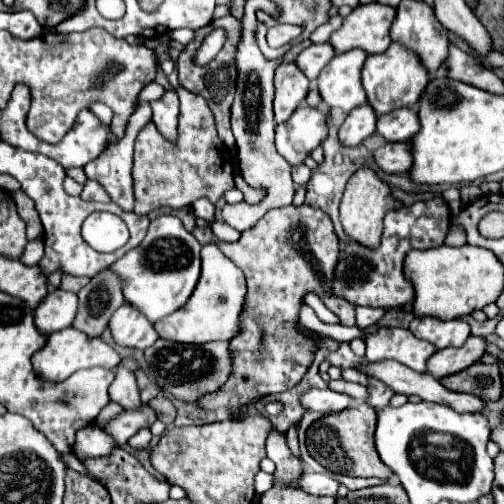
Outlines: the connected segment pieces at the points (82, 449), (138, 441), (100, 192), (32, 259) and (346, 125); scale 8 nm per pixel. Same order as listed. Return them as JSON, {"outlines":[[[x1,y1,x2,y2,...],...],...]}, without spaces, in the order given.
{"outlines":[[[98,425,86,427,86,431,80,431,80,435,76,435,76,447,74,447,74,455,78,459,96,459,96,457,106,457,116,445,116,441,112,441,114,437,108,433,104,433]],[[138,431,136,435,132,435,132,437,128,439,128,445,130,445,132,449,146,449,148,443,150,443,150,439,152,439,152,433,150,433,150,431]],[[86,181,84,191,80,195,84,201,102,201,102,203,110,203,110,195,106,193,106,189,96,183,96,181]],[[34,239,34,241,28,243,28,247,26,247,24,255,20,257,20,261,28,263,28,265,38,265,42,255,44,255,44,243,42,243,42,239]],[[368,103,352,109,340,127,340,141,348,145,360,145,366,137,376,131,376,121,378,115]]]}

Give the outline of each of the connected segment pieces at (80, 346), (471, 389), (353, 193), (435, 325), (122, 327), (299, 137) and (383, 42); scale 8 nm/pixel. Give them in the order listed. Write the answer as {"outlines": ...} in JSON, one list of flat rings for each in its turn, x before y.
{"outlines":[[[74,327,56,331,48,337,48,343,44,349,40,349,34,357,32,357,34,369,40,377,44,379,52,379,52,381,64,381,66,377,70,377,72,373,76,373,78,369,86,369,86,367,106,367,106,369,114,369,120,363,120,355,114,351,112,345,104,343,102,337,90,337]],[[476,363,460,373,442,377,440,383,450,391,474,393,484,401,496,401,502,395,502,379,498,365]],[[358,169,346,185,342,203,340,203,340,219,344,231,350,239,364,243,366,247,378,247,382,237,382,219,390,209,400,209,402,203,392,197,388,183,384,183,372,169]],[[416,317,410,323,410,331,420,339,430,341,436,349,460,347,470,337,470,325,464,319,442,321,436,317]],[[124,303,112,315,110,329,112,329,114,341,124,345,124,347,146,349,158,339,158,333,154,329,154,325,130,303]],[[302,103,292,117,276,127,276,151,292,165,302,165,306,157,326,141,328,123,320,107]],[[372,1,368,5,358,5,348,17,344,17,342,27,332,33,330,43,336,53,350,51,352,47,360,47,374,53,384,53,390,39,390,25,396,17,396,9,390,5,382,5]]]}

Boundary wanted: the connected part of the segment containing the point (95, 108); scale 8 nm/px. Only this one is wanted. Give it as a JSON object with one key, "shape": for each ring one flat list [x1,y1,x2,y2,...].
{"shape":[[94,101,94,103,90,105,90,109,92,109,92,113,96,113,96,115,100,117,100,121,104,121,104,123,110,123,110,121,112,121,112,109,106,107,104,103]]}

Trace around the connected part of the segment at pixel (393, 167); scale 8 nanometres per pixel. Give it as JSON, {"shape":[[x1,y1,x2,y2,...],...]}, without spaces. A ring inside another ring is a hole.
{"shape":[[410,141,386,143,374,151,374,159,386,173,408,173,412,167,412,143]]}

